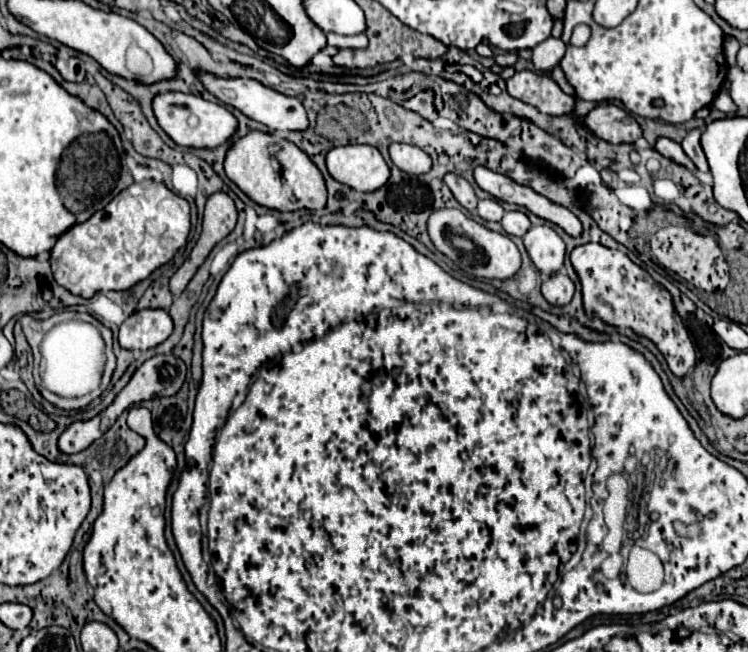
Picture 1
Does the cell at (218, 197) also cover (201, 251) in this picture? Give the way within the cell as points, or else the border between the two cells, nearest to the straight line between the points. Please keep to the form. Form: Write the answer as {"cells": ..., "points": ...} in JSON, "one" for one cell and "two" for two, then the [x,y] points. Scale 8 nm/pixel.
{"cells":"one","points":[[211,224]]}

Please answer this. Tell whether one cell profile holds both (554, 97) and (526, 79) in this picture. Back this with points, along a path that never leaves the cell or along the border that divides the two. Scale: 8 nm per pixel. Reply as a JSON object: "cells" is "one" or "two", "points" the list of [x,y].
{"cells":"one","points":[[538,91]]}

